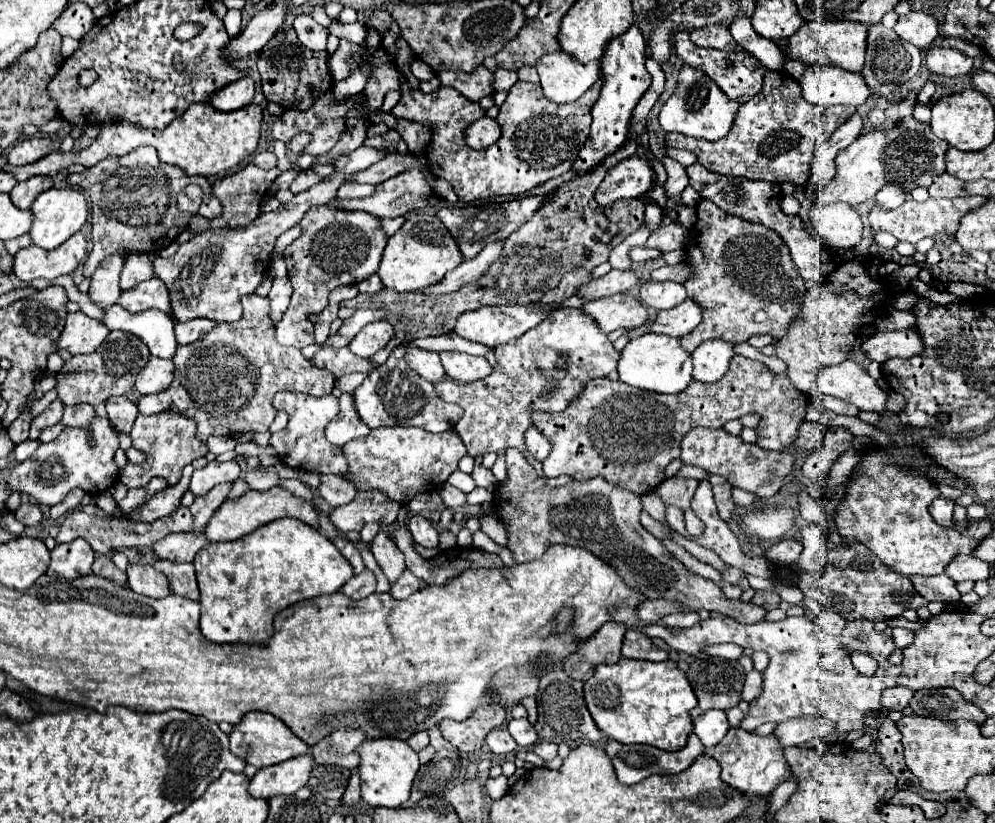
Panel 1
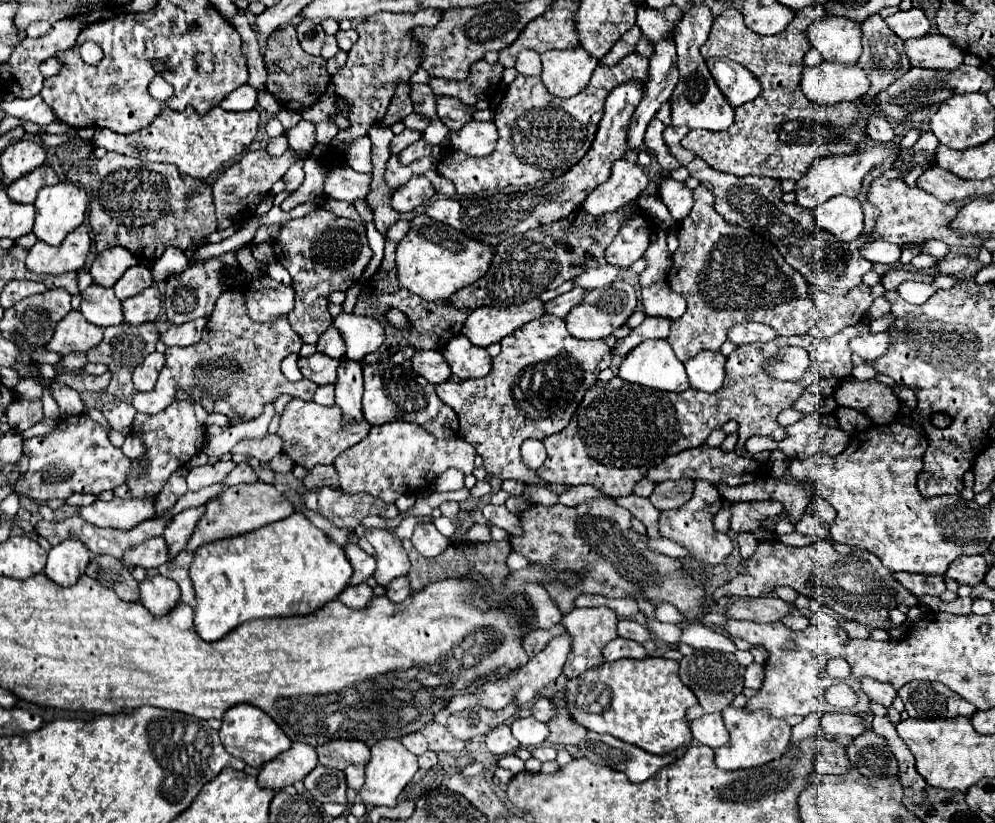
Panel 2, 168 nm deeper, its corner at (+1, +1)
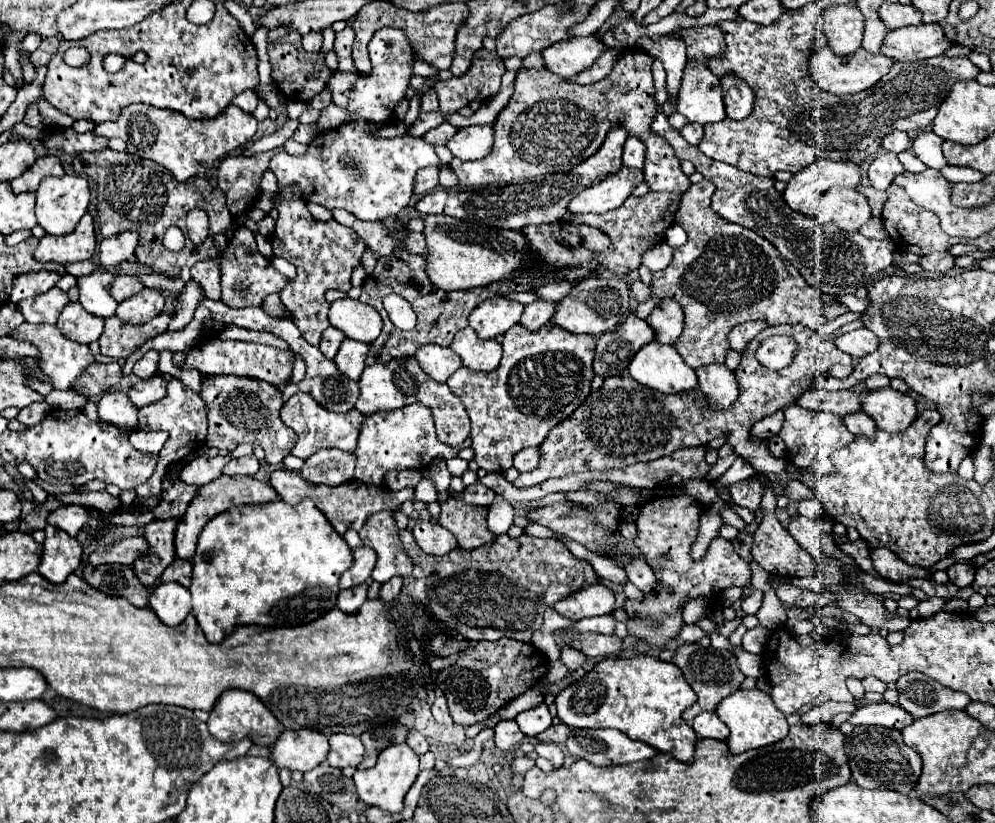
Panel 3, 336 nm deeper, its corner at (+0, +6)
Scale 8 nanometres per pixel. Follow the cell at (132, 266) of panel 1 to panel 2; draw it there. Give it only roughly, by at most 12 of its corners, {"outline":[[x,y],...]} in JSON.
{"outline":[[135,264],[113,286],[125,300],[153,282],[151,270]]}

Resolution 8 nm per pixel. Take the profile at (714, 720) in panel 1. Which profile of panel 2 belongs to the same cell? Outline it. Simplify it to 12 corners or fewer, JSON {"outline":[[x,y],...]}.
{"outline":[[703,714],[689,728],[699,744],[721,748],[729,740],[721,714]]}

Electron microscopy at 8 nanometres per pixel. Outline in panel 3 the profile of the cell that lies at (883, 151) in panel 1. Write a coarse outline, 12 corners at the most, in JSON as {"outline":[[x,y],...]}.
{"outline":[[814,159],[782,197],[802,215],[830,187],[860,183],[854,163]]}

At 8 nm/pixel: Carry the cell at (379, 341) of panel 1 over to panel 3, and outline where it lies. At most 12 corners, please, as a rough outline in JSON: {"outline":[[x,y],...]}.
{"outline":[[358,301],[330,305],[330,325],[348,339],[374,343],[380,313]]}

